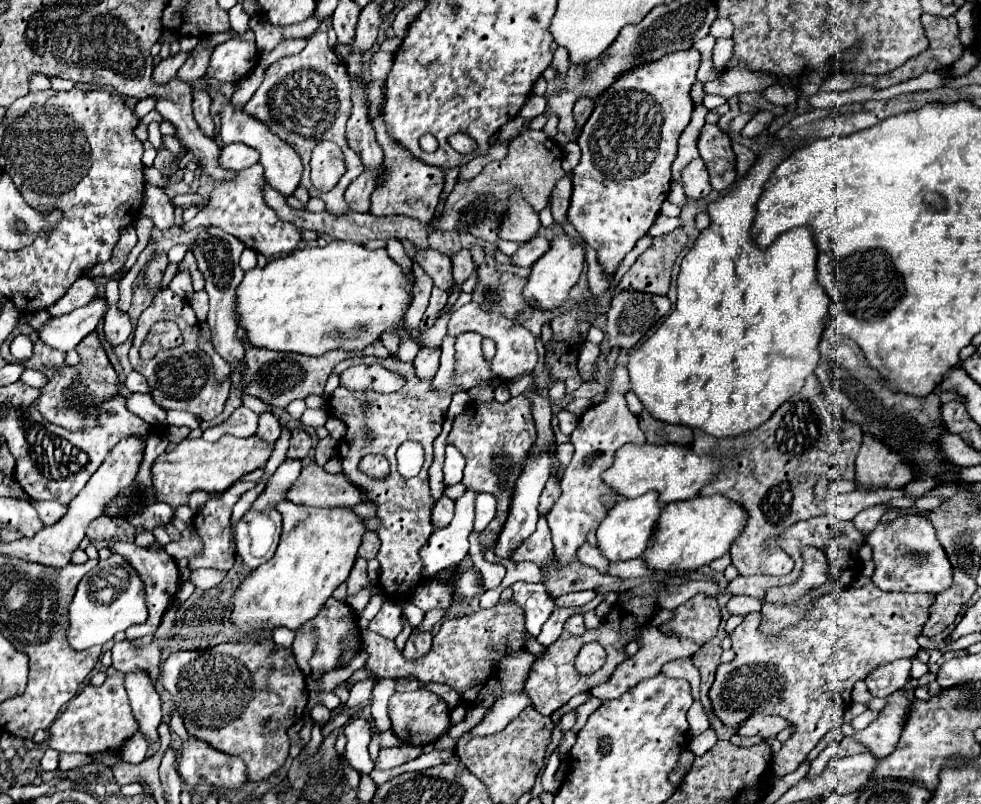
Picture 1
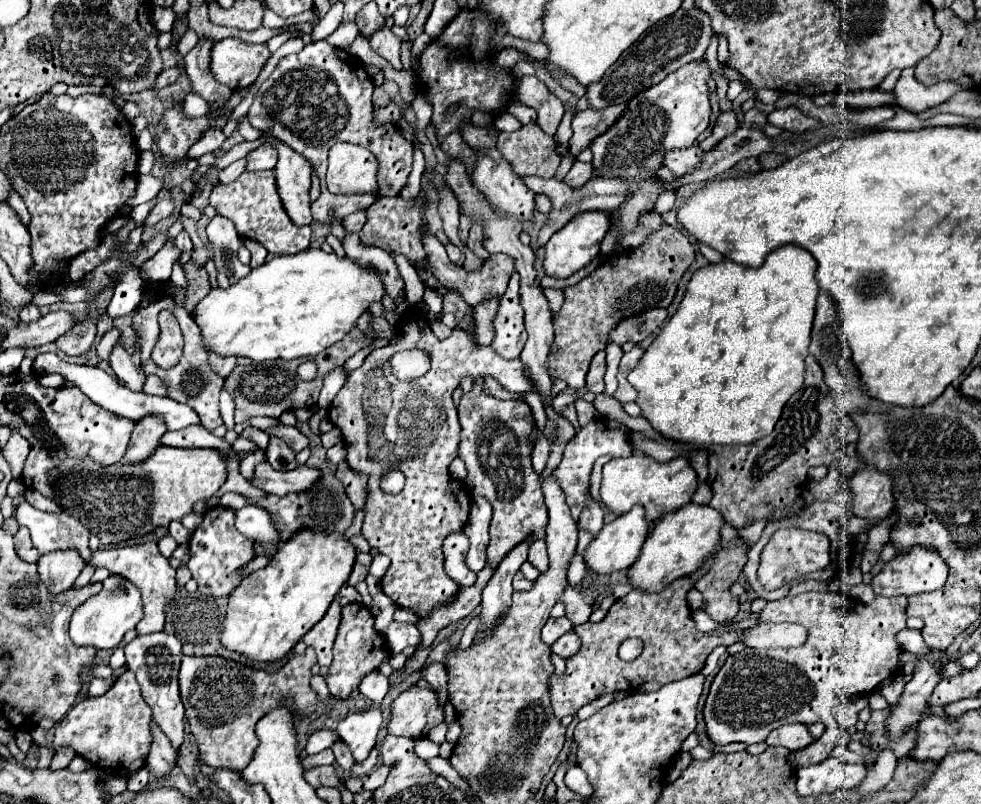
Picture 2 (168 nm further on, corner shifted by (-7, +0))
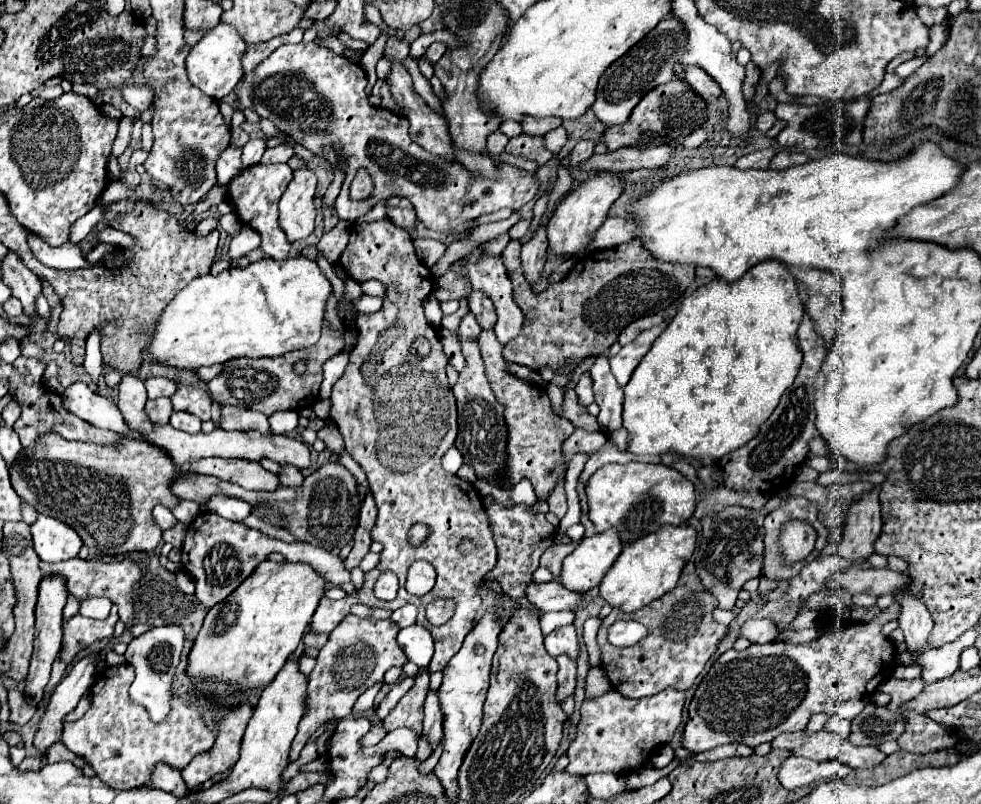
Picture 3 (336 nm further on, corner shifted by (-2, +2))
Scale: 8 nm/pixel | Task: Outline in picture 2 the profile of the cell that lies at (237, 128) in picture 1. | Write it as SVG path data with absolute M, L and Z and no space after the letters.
M263 134L261 140L265 144L271 144L279 152L279 162L275 166L275 178L277 178L277 192L283 200L283 208L289 214L289 218L303 226L311 224L311 212L309 212L309 188L311 188L311 164L299 156L291 146L277 140L271 134Z

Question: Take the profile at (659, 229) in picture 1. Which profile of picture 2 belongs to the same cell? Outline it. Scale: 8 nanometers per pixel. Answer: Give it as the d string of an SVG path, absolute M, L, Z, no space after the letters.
M651 212L651 214L647 214L647 216L641 218L639 228L637 228L631 236L627 236L627 240L625 240L623 244L627 244L629 250L631 250L631 248L639 248L639 246L641 246L653 232L657 232L661 226L663 226L663 218L661 218L661 214Z

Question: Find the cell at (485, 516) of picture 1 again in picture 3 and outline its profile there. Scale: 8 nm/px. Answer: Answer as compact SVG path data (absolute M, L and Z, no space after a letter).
M562 626L558 630L554 630L552 634L548 634L544 638L544 646L548 650L550 656L560 656L566 654L568 658L578 658L578 638L576 638L576 628L570 626Z

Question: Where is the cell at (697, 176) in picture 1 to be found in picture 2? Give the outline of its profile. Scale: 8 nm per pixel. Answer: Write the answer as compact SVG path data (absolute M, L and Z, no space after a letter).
M691 146L691 148L683 148L683 150L671 150L671 152L667 152L667 156L665 156L665 166L667 166L677 178L681 178L681 176L691 174L691 172L699 166L703 154L705 154L705 152L703 152L699 146Z

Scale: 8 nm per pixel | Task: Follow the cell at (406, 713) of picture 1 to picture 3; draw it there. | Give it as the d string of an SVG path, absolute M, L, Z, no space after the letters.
M420 672L414 678L414 686L402 696L398 706L384 718L384 728L390 732L394 728L410 728L414 732L422 732L422 706L428 694L428 672Z

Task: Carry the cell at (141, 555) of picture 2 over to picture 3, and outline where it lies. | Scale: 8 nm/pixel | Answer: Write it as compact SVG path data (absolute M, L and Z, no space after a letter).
M74 558L70 562L56 562L56 564L40 562L40 570L44 572L44 576L60 574L66 580L66 592L76 596L78 600L86 600L90 596L110 598L114 604L120 606L120 620L126 624L134 622L132 590L134 590L134 584L140 582L140 578L142 578L142 570L140 570L138 562L134 562L130 558L96 558L96 560Z

